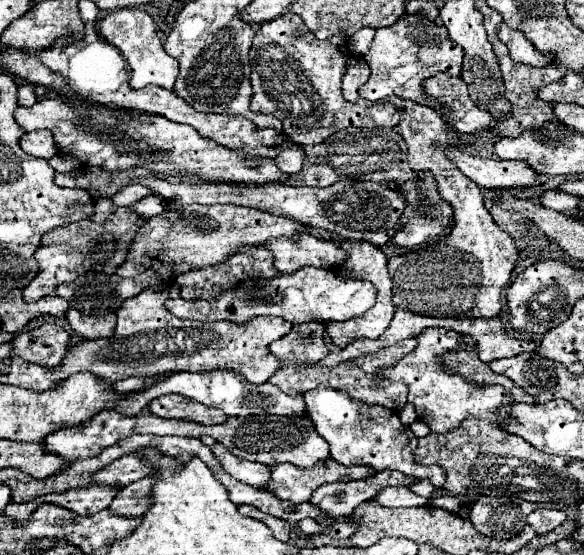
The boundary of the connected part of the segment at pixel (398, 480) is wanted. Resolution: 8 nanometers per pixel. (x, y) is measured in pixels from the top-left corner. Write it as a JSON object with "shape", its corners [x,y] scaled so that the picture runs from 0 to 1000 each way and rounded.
{"shape":[[[658,847],[623,865],[555,872],[538,886],[531,905],[568,933],[596,933],[613,908],[644,897],[658,879],[702,876],[702,872],[709,872],[709,861],[692,858],[688,850]]]}

